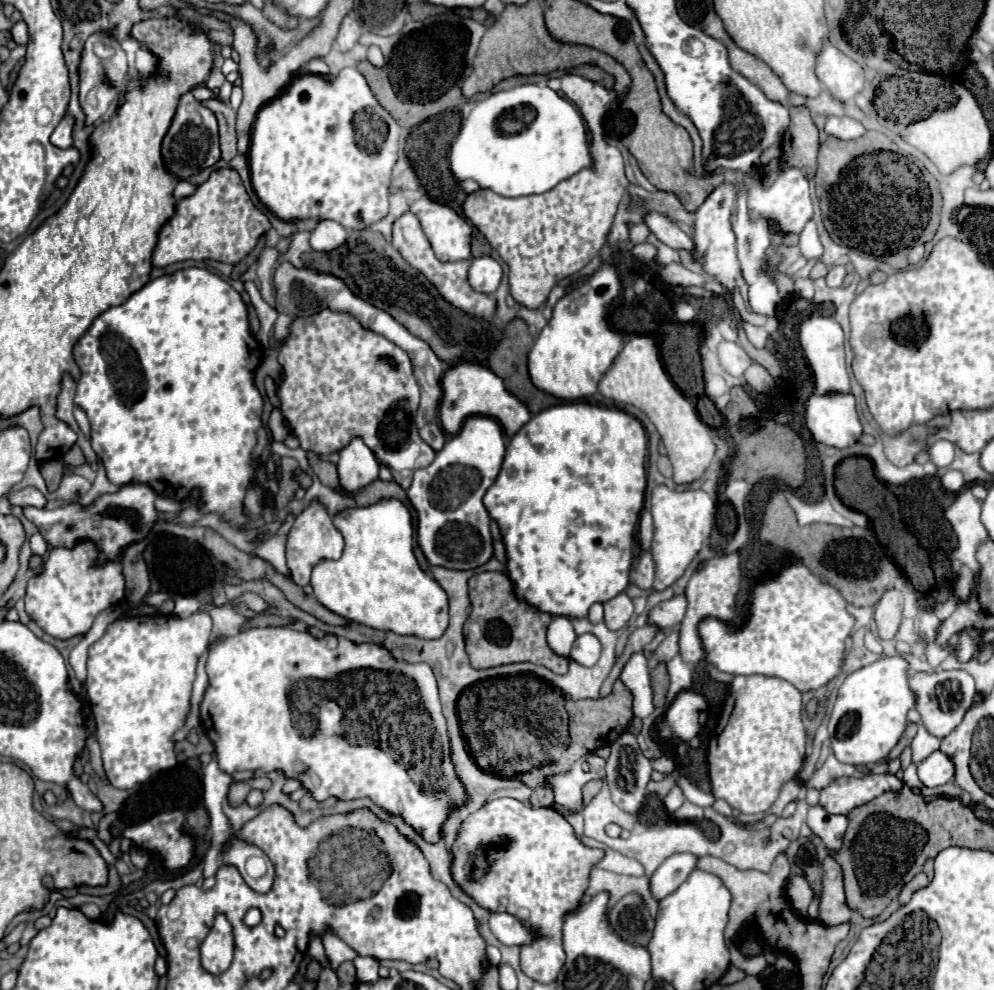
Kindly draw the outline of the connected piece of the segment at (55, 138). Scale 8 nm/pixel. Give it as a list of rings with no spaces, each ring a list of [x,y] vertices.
[[[66,116],[60,124],[58,124],[58,128],[54,130],[54,134],[52,134],[52,144],[54,146],[58,146],[58,148],[70,148],[72,146],[72,130],[74,130],[74,124],[76,124],[76,120],[72,118],[72,116]]]

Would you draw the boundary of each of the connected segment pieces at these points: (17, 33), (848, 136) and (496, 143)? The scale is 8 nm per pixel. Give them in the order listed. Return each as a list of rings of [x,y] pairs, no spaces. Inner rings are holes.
[[[16,22],[16,24],[14,24],[14,28],[12,28],[12,38],[14,38],[16,44],[22,44],[22,46],[28,42],[28,28],[26,28],[24,22]]]
[[[830,116],[824,130],[840,140],[854,140],[866,132],[866,128],[852,116]]]
[[[522,84],[476,102],[450,148],[450,168],[458,180],[474,180],[500,196],[544,194],[560,180],[592,164],[586,126],[568,98],[546,84]]]

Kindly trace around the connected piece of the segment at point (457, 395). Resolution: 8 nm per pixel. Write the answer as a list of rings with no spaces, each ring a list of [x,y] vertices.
[[[462,362],[456,364],[452,368],[448,368],[444,372],[444,380],[442,380],[442,388],[444,388],[444,396],[440,400],[440,422],[442,428],[448,434],[456,434],[460,430],[460,424],[474,414],[482,414],[482,416],[490,416],[496,418],[504,432],[508,436],[514,436],[528,420],[530,420],[530,412],[528,408],[506,390],[504,380],[498,378],[488,366],[484,364],[474,364],[474,362]]]

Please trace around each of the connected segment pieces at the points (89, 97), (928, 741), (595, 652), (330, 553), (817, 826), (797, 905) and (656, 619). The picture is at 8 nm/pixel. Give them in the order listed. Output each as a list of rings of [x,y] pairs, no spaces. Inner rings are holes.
[[[94,32],[86,40],[86,48],[82,54],[82,64],[80,64],[80,104],[86,112],[86,122],[94,124],[100,120],[100,116],[108,110],[112,100],[116,100],[126,86],[126,72],[128,72],[128,62],[126,54],[120,48],[120,42],[112,36],[112,32]]]
[[[918,724],[918,732],[916,732],[910,748],[912,748],[912,762],[920,764],[924,758],[928,758],[932,752],[936,752],[940,748],[940,740],[936,736],[928,734],[922,724]]]
[[[582,634],[574,640],[570,658],[582,666],[594,666],[600,658],[600,642],[594,634]]]
[[[312,502],[292,524],[292,530],[290,530],[290,536],[288,536],[288,568],[292,572],[292,580],[298,584],[298,586],[306,586],[310,582],[310,572],[312,568],[328,558],[328,560],[336,560],[340,558],[342,554],[342,548],[344,548],[344,538],[342,534],[334,528],[332,524],[332,516],[326,512],[326,508],[318,502]]]
[[[810,806],[808,810],[808,826],[816,836],[822,838],[826,848],[830,850],[840,850],[848,820],[846,816],[836,816],[826,812],[822,806]]]
[[[794,876],[786,888],[786,896],[788,896],[788,902],[792,904],[792,908],[808,918],[808,904],[812,900],[812,890],[808,886],[808,882],[802,878],[802,876]]]
[[[678,594],[666,602],[660,602],[652,612],[650,612],[650,618],[648,622],[660,626],[662,630],[670,628],[670,626],[676,626],[682,622],[684,614],[686,614],[686,608],[688,608],[688,600],[684,594]]]

